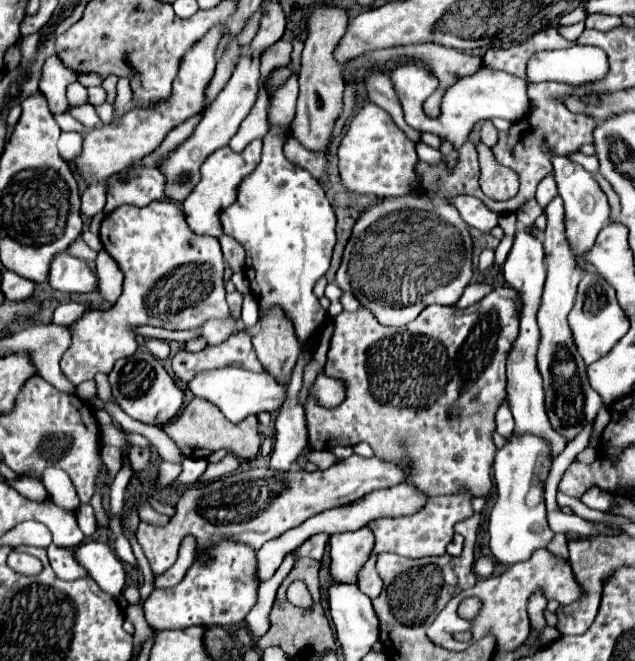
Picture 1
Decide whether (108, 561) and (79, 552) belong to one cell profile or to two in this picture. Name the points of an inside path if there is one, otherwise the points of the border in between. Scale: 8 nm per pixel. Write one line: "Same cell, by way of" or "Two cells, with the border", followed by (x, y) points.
Same cell, by way of (107, 562)

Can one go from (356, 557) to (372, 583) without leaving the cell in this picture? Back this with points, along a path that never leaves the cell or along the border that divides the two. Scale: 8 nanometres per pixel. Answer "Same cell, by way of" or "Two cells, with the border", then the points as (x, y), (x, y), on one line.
Two cells, with the border (359, 584), (360, 573), (362, 572), (364, 565), (372, 557)

